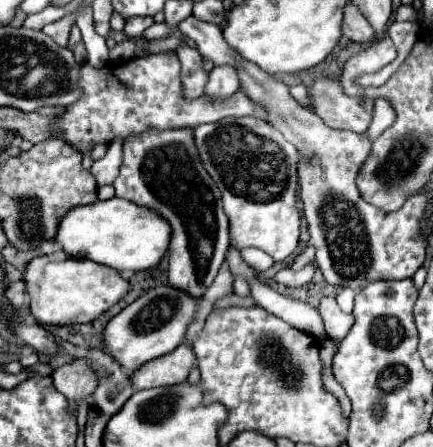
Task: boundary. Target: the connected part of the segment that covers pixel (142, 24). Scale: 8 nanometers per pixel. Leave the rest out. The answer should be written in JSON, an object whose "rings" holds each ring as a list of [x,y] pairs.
{"rings":[[[129,18],[125,24],[125,34],[131,38],[141,38],[143,32],[153,24],[155,24],[153,18]]]}

